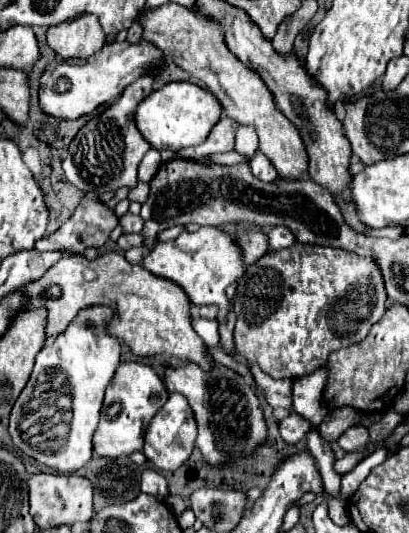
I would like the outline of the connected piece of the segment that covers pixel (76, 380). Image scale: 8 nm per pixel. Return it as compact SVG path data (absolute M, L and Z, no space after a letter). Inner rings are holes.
M94 305L94 309L82 309L82 313L68 325L66 333L60 333L54 339L54 343L46 345L38 353L29 381L21 392L22 395L19 395L19 397L24 397L24 395L33 394L37 384L37 374L47 374L53 369L54 378L51 383L53 391L57 391L66 383L66 377L68 377L68 383L72 385L72 395L74 395L74 403L72 403L74 417L70 421L70 433L68 433L66 443L60 443L58 449L48 449L48 445L40 445L40 447L16 445L28 457L36 459L38 463L50 465L62 473L76 471L86 461L92 459L92 435L100 421L100 407L104 401L104 391L110 379L114 377L116 367L120 365L120 341L116 337L110 337L110 333L106 333L106 321L110 321L110 309L106 309L104 305ZM76 457L78 457L78 465L76 465Z

